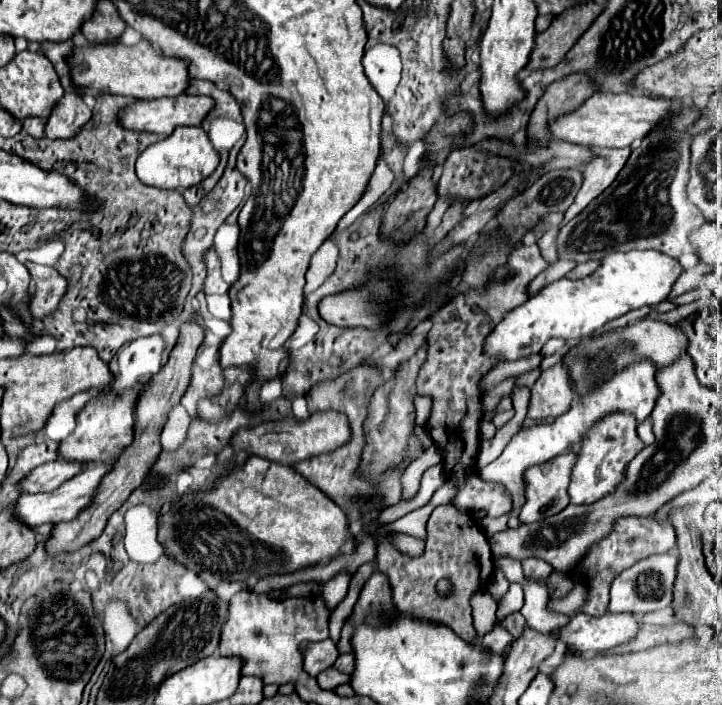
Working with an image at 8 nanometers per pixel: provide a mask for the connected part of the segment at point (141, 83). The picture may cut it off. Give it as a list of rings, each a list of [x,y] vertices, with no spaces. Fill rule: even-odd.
[[[140,40],[136,46],[80,46],[70,58],[72,80],[84,94],[122,94],[140,100],[154,100],[162,96],[178,96],[190,88],[188,60],[160,54],[150,42]]]

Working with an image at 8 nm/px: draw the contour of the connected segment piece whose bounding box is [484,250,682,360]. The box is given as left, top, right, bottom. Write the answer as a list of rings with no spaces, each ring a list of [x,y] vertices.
[[[632,250],[628,254],[608,254],[608,258],[602,260],[602,266],[596,272],[592,272],[590,276],[586,276],[584,280],[562,278],[558,282],[552,282],[550,286],[546,286],[538,294],[534,294],[526,304],[508,312],[508,316],[488,336],[484,348],[492,356],[500,356],[504,360],[518,360],[532,352],[540,352],[542,346],[554,336],[560,336],[564,340],[588,336],[594,330],[598,330],[600,326],[604,326],[606,322],[610,322],[630,310],[664,302],[680,274],[682,274],[680,262],[658,250]]]

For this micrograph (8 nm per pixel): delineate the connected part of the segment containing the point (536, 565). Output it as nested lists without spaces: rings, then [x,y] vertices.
[[[528,558],[522,562],[522,568],[524,568],[524,574],[526,578],[530,580],[548,580],[550,574],[554,572],[554,568],[538,558]]]

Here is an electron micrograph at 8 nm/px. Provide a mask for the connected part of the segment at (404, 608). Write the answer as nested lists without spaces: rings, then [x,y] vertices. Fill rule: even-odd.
[[[438,506],[432,512],[432,520],[426,536],[426,552],[420,558],[410,558],[400,554],[392,544],[390,536],[384,538],[378,546],[378,570],[388,574],[392,586],[392,598],[400,612],[440,620],[450,626],[460,638],[470,642],[476,636],[472,626],[472,608],[470,596],[486,586],[486,578],[490,578],[494,570],[492,552],[488,540],[482,530],[478,530],[472,514],[460,512],[454,506]],[[448,578],[452,582],[452,594],[448,598],[440,598],[436,592],[436,582]]]

